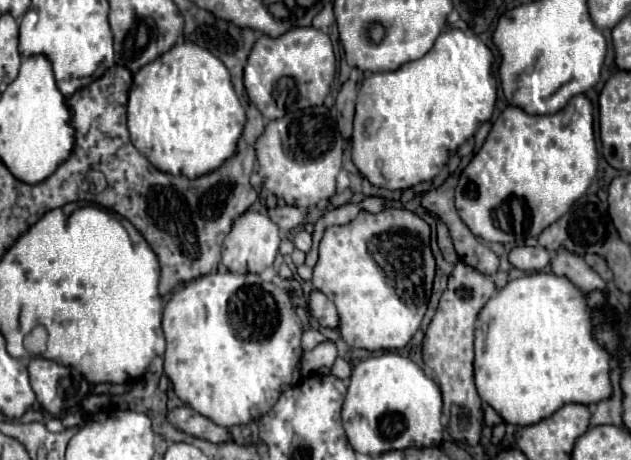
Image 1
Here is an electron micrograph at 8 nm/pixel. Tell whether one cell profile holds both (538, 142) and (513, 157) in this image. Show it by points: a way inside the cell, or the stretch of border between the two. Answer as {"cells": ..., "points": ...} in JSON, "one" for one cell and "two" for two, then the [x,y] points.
{"cells":"one","points":[[523,132],[519,141]]}

